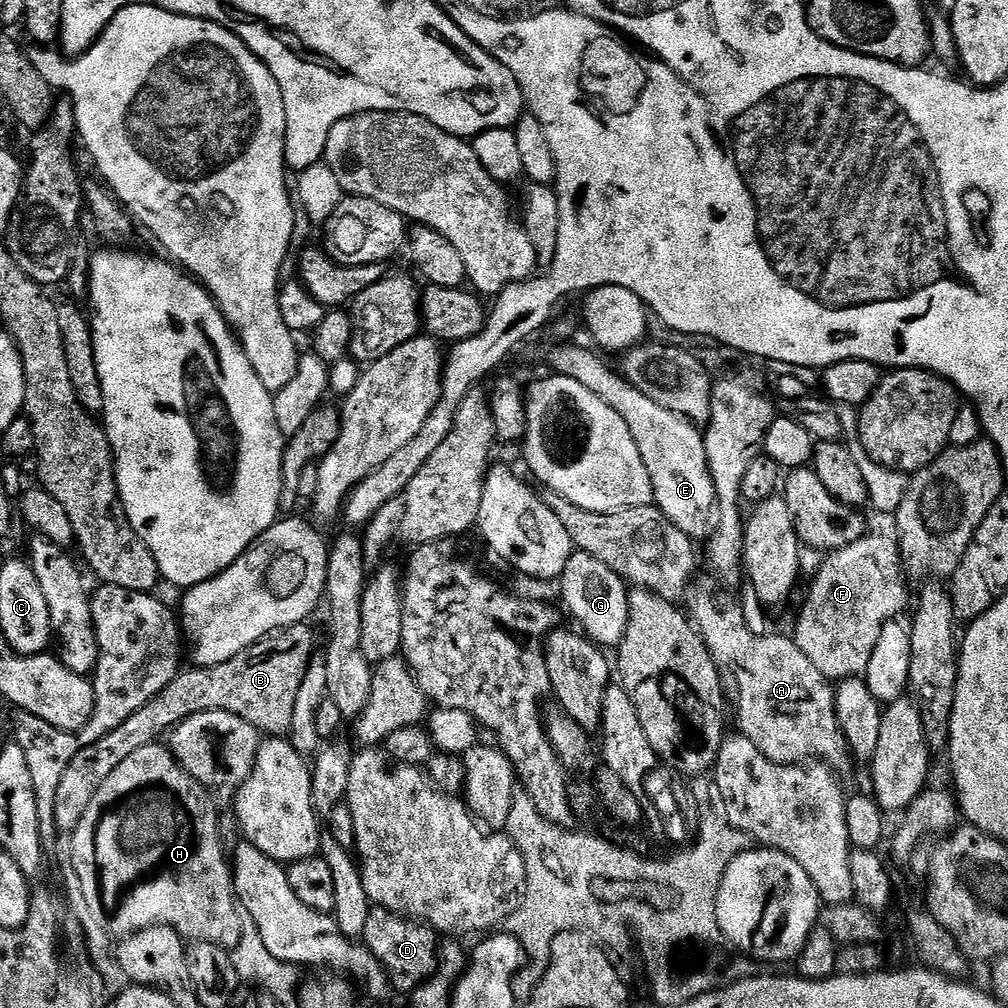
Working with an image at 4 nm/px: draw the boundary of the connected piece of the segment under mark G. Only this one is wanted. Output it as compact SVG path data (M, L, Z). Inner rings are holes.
M579 550L573 551L566 562L564 573L558 578L560 596L568 607L568 612L577 620L579 631L587 636L593 644L605 649L615 649L624 640L628 625L628 593L626 581L610 566L598 562L590 554ZM608 647L608 648L607 648Z

